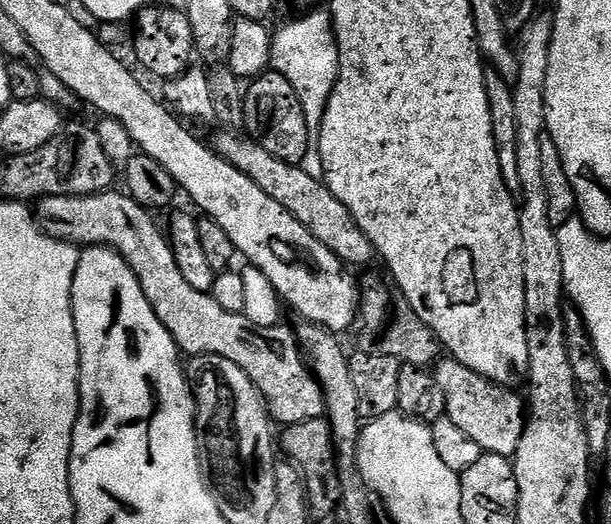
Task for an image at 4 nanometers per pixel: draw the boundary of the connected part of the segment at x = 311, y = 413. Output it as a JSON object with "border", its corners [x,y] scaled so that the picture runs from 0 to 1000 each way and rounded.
{"border":[[[185,359],[141,378],[82,370],[75,378],[64,380],[56,401],[59,422],[74,447],[103,462],[133,473],[177,469],[182,477],[190,477],[193,489],[200,489],[200,496],[206,496],[206,504],[219,519],[239,573],[245,573],[245,588],[252,588],[252,603],[265,611],[272,634],[278,634],[278,641],[296,670],[303,677],[352,679],[390,695],[390,702],[396,702],[396,710],[403,710],[403,718],[409,718],[409,725],[422,740],[447,807],[460,805],[460,815],[470,817],[481,809],[494,809],[501,802],[532,796],[530,750],[524,729],[511,712],[511,700],[504,697],[493,670],[489,653],[484,651],[480,624],[460,618],[434,622],[427,628],[417,622],[401,599],[370,595],[370,588],[358,584],[357,573],[350,573],[345,559],[332,561],[324,557],[324,550],[311,550],[309,538],[298,529],[298,519],[291,519],[291,496],[285,496],[282,468],[275,462],[264,426],[260,431],[249,418],[254,416],[250,403],[232,397],[208,366],[196,365],[195,370],[193,363]]]}

